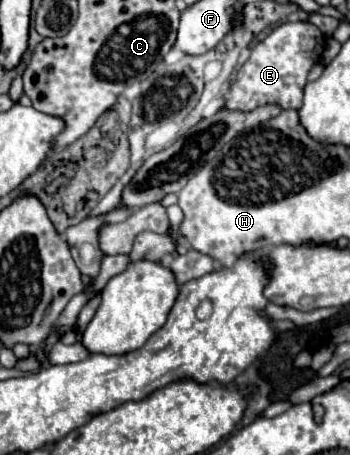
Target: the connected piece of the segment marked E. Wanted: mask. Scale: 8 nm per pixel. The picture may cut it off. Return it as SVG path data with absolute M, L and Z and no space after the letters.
M283 23L275 27L263 41L259 41L249 59L237 73L237 79L231 83L223 109L229 111L253 111L263 105L279 105L281 109L299 109L303 101L303 87L307 83L309 69L319 61L323 53L325 37L321 31L307 23Z

